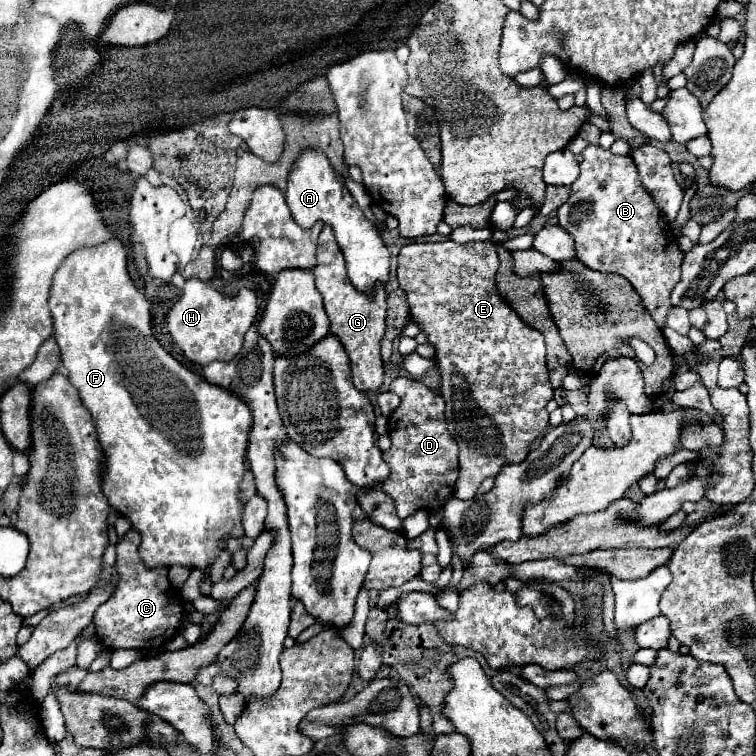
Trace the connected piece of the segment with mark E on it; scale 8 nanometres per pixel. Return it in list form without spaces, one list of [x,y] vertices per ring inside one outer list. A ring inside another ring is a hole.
[[[445,240],[445,242],[413,242],[413,244],[403,246],[401,252],[399,252],[399,256],[397,256],[397,280],[399,280],[399,286],[407,294],[409,312],[423,326],[423,330],[429,334],[429,342],[437,350],[435,362],[439,366],[439,376],[441,376],[441,396],[447,402],[447,410],[445,410],[447,426],[449,426],[451,436],[459,444],[459,466],[461,466],[461,472],[459,472],[457,484],[455,484],[455,498],[461,498],[461,500],[473,498],[477,494],[479,484],[487,476],[495,476],[501,466],[523,462],[523,456],[527,456],[527,452],[529,452],[529,444],[549,424],[549,414],[547,414],[545,406],[553,398],[553,388],[551,388],[549,370],[547,370],[547,364],[545,364],[545,340],[543,340],[543,334],[539,330],[531,328],[529,324],[525,324],[519,318],[519,314],[515,310],[511,310],[511,304],[499,294],[497,284],[495,284],[497,268],[499,268],[499,258],[497,258],[497,250],[495,250],[495,244],[493,242],[467,242],[467,244],[457,244],[453,240]]]

